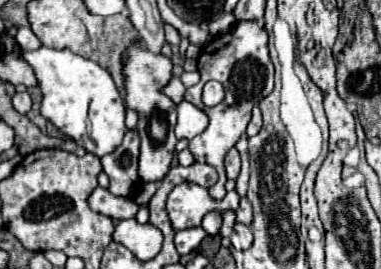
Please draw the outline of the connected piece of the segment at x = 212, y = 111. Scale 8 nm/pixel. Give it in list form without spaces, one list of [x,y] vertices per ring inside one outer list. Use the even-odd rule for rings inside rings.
[[[241,21],[239,25],[235,25],[231,33],[215,37],[199,55],[199,73],[201,73],[201,81],[187,89],[185,101],[191,101],[193,105],[197,105],[201,111],[209,115],[209,127],[201,135],[189,141],[189,151],[193,153],[195,161],[209,163],[217,169],[219,181],[213,187],[209,187],[209,195],[215,201],[221,201],[225,197],[225,181],[227,181],[223,157],[245,133],[251,121],[253,105],[273,91],[273,63],[269,59],[265,29],[257,21]],[[209,79],[215,79],[225,87],[225,99],[215,107],[205,107],[201,103],[201,89]]]

